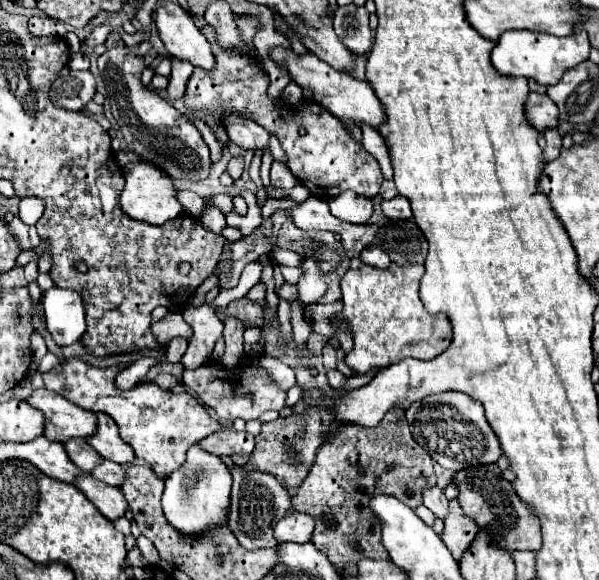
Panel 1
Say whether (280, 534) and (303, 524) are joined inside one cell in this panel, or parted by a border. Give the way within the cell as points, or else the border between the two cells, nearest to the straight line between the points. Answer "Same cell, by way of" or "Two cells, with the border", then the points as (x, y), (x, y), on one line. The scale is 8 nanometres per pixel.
Same cell, by way of (301, 527)

